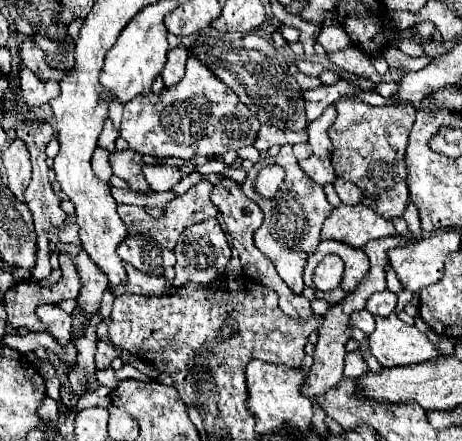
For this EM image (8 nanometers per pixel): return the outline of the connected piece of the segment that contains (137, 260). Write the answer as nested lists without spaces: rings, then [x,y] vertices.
[[[145,234],[125,236],[125,240],[117,246],[117,250],[121,260],[133,264],[137,270],[145,274],[161,276],[167,266],[175,266],[175,254],[159,246],[155,238],[149,238]]]

